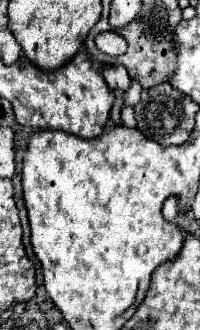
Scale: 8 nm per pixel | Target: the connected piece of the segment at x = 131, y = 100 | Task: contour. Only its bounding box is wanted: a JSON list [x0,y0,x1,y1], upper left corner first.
[125,80,141,106]

